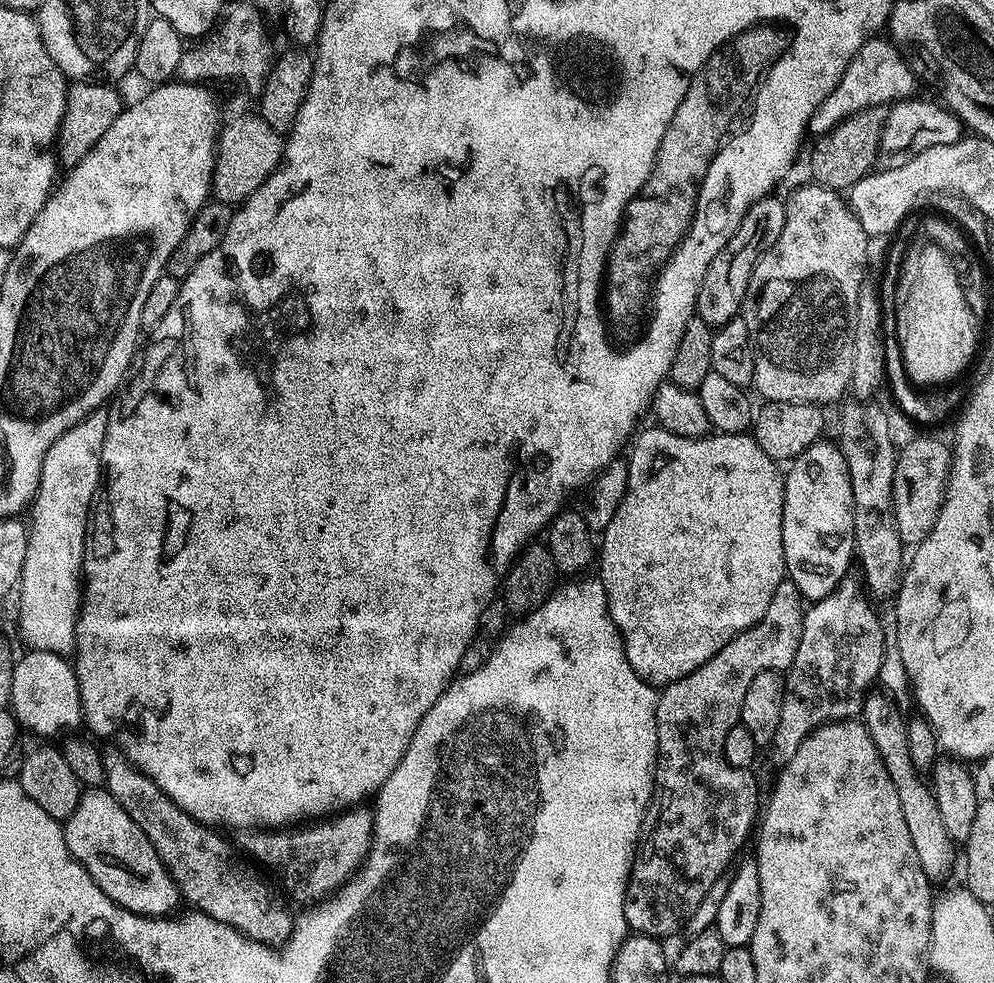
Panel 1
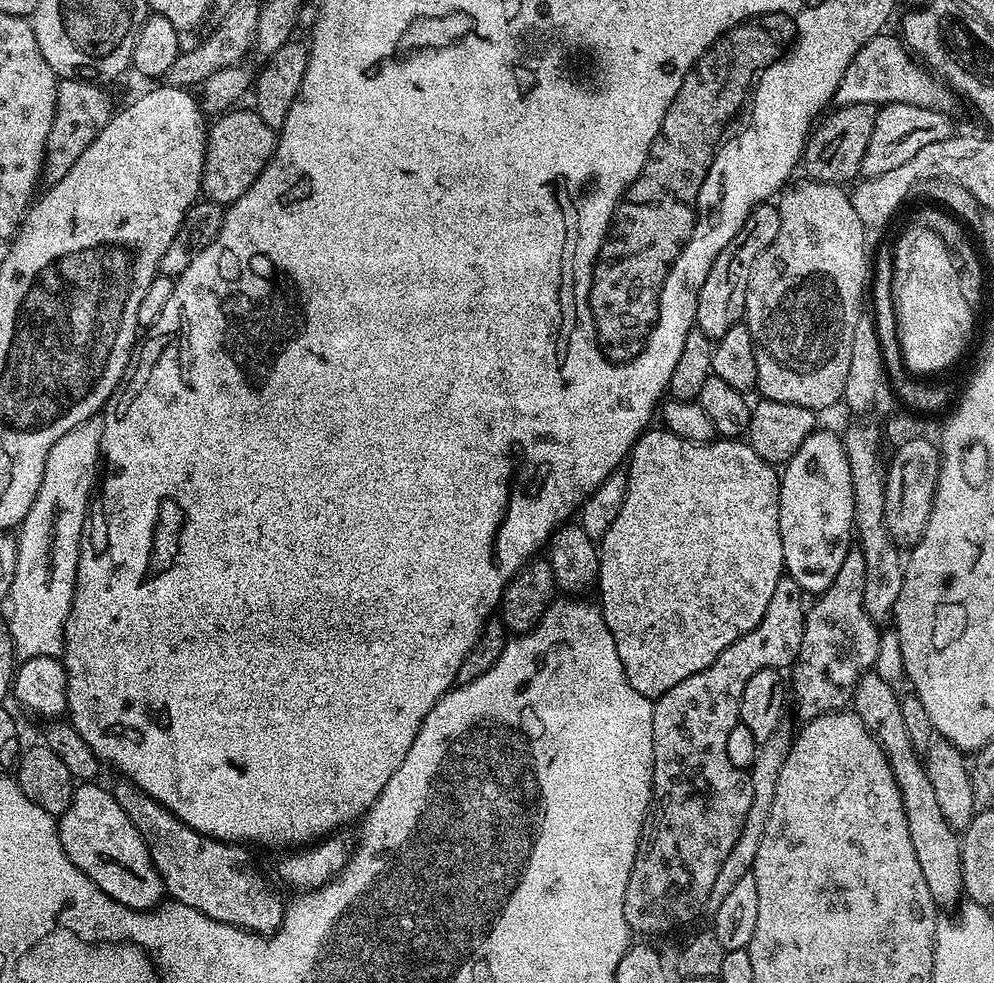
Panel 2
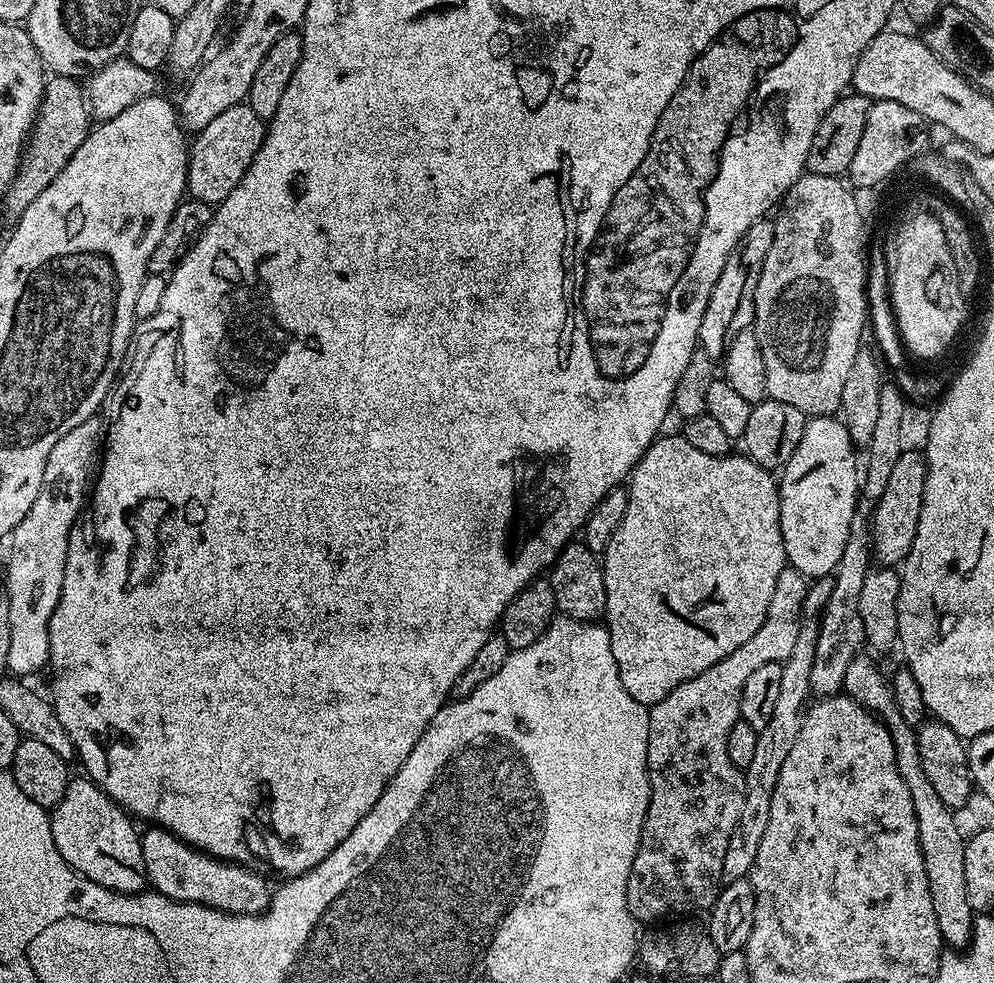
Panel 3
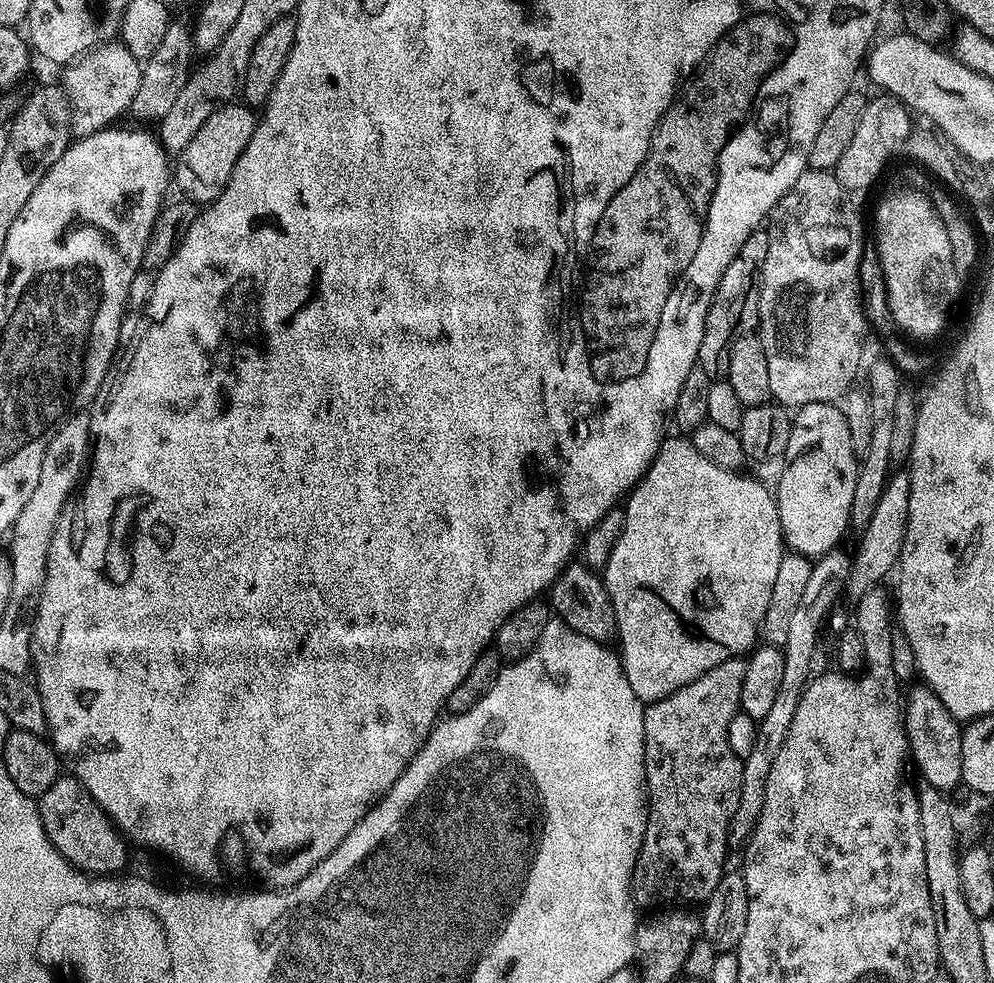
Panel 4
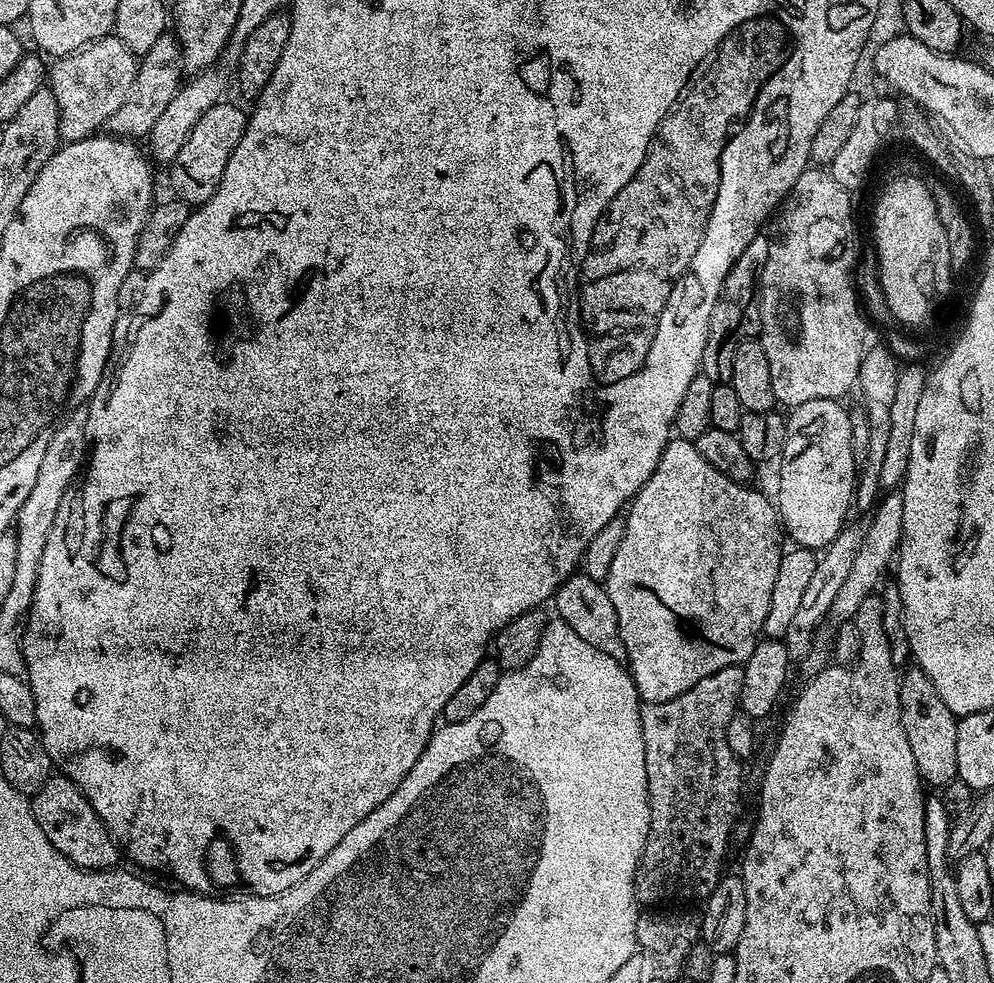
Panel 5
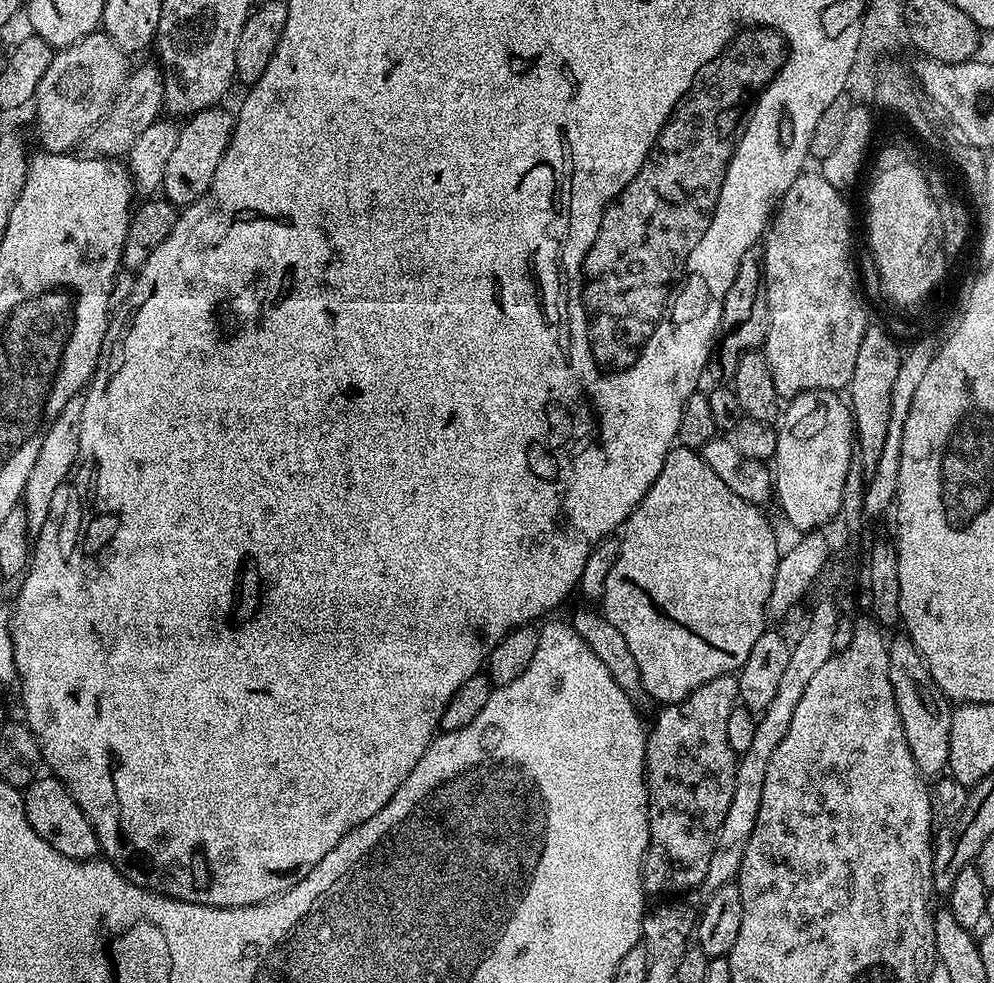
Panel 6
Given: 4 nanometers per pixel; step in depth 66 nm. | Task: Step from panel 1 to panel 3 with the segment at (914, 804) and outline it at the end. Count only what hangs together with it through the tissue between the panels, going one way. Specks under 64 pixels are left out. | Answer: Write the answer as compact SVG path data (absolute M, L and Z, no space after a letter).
M861 654L852 659L850 666L846 669L843 691L852 700L857 700L868 712L873 712L880 717L880 721L890 730L890 738L894 742L894 762L898 762L898 774L902 782L906 782L906 790L910 790L910 802L914 802L914 818L918 822L918 842L922 846L922 862L926 866L926 882L930 882L930 902L934 902L934 918L938 918L938 930L944 939L945 945L952 950L964 950L972 943L972 925L974 913L970 902L966 902L966 854L964 845L966 843L965 833L960 833L956 825L953 809L938 798L934 786L926 778L926 770L922 766L922 754L918 754L918 742L916 741L916 729L909 726L906 718L898 714L898 706L892 701L892 685L887 675L880 673L880 668L871 660L873 657Z

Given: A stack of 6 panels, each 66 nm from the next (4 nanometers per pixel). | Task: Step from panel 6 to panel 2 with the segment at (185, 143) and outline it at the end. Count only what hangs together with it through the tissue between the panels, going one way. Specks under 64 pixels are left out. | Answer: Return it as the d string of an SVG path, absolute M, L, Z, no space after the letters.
M244 106L217 115L213 120L216 121L211 121L208 129L208 145L204 155L204 170L200 191L214 203L227 206L234 203L238 198L242 198L242 194L246 194L246 190L250 190L250 186L254 186L258 174L262 174L262 170L268 165L274 154L278 132L277 129L266 126L266 122L262 122L262 118L255 110L248 109L247 112Z

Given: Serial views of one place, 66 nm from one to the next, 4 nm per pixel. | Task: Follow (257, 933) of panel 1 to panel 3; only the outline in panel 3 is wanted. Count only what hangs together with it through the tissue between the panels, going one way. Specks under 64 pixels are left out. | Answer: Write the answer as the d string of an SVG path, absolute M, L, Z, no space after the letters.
M148 826L140 837L142 862L146 866L148 884L166 898L201 904L219 912L233 912L235 916L259 915L267 909L270 887L251 867L220 860L208 852L200 852L180 840L167 828Z

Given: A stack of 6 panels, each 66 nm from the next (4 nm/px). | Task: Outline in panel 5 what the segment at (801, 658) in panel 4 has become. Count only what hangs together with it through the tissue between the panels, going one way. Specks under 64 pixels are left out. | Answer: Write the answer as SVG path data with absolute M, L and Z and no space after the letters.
M845 523L840 533L830 542L827 548L823 549L816 557L814 574L810 578L806 594L802 597L802 602L798 605L798 610L794 613L794 619L790 621L790 630L782 637L784 644L788 647L788 655L792 658L803 658L812 651L812 645L818 635L818 629L824 620L827 619L830 602L834 602L834 594L838 594L842 582L850 575L850 565L854 563L854 558L858 550L862 547L862 542L866 538L867 523L852 524Z

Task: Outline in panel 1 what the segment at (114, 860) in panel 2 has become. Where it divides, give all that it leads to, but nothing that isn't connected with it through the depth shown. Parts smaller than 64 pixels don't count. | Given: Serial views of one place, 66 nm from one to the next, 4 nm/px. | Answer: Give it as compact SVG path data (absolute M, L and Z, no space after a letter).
M107 787L81 791L77 808L63 825L64 841L70 854L118 906L139 916L157 918L177 911L176 903L179 905L182 897L174 878L166 870L162 858L158 858L158 850L150 846L150 838L146 838L138 822L118 806Z

